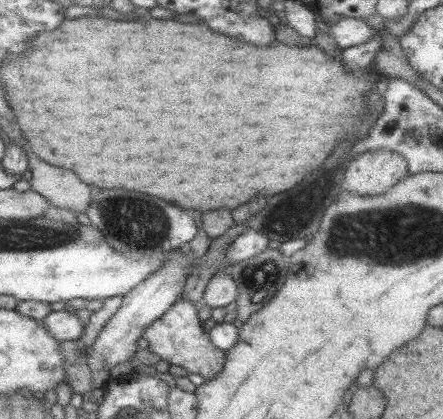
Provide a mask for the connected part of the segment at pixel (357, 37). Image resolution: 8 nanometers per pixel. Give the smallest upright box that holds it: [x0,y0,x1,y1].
[328,18,374,49]

